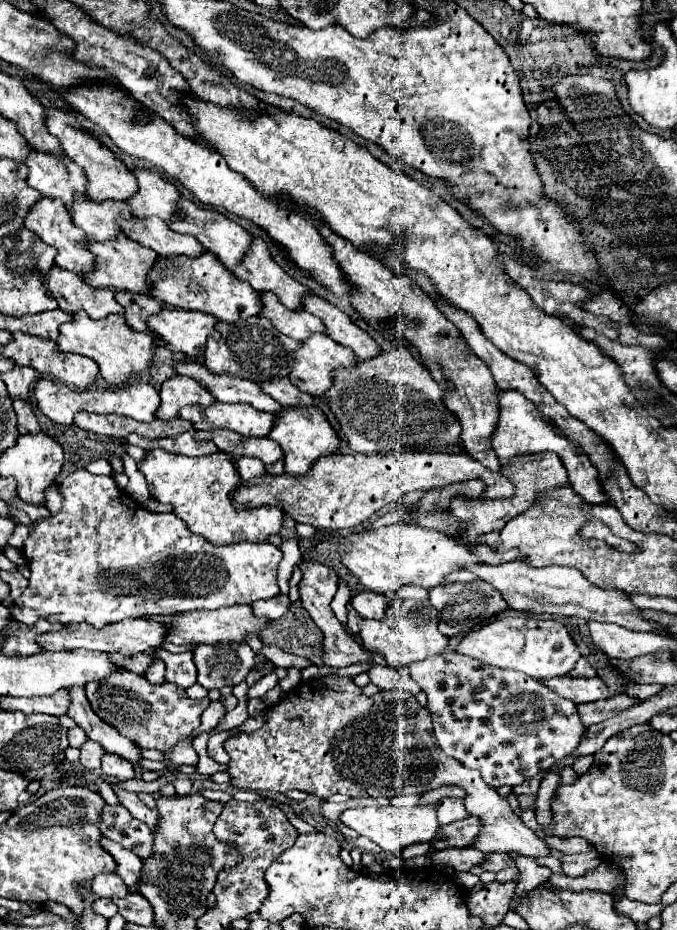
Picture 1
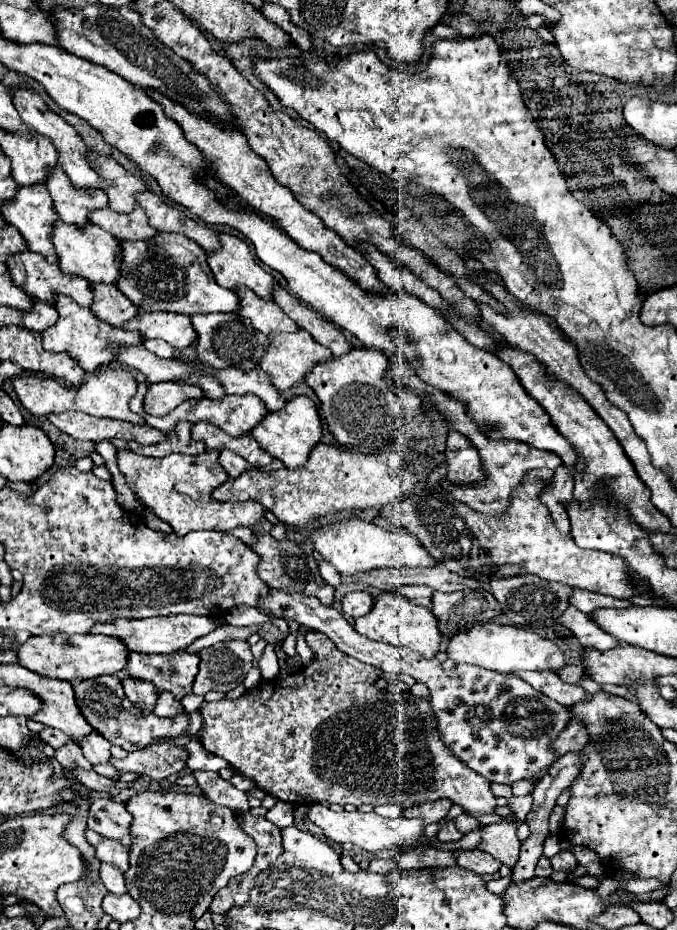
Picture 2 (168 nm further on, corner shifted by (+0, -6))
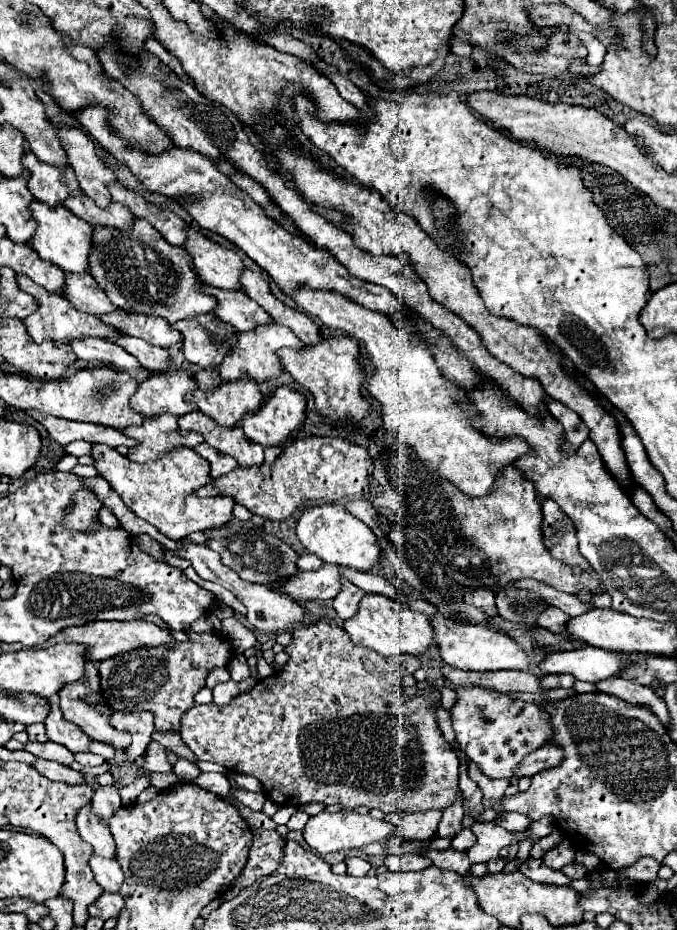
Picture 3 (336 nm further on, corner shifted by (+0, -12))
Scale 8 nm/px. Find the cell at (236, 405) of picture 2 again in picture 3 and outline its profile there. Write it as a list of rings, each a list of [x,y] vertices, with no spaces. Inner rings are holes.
[[[243,376],[237,382],[223,382],[217,390],[195,390],[193,400],[203,414],[213,418],[219,426],[237,426],[241,416],[261,406],[263,396],[253,378]]]

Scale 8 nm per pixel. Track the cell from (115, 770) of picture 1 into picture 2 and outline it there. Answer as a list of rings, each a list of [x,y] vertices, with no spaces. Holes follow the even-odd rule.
[[[93,732],[89,738],[81,740],[79,744],[81,744],[83,752],[85,752],[85,758],[91,764],[109,764],[109,760],[111,760],[111,752],[109,752],[111,744],[101,734]]]

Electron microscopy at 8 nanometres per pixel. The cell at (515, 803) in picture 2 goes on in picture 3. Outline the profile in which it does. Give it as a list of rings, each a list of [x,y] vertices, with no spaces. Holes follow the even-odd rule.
[[[503,812],[497,822],[499,822],[499,826],[503,826],[505,830],[511,830],[511,832],[525,832],[531,824],[531,820],[525,818],[525,814],[517,814],[517,812]]]

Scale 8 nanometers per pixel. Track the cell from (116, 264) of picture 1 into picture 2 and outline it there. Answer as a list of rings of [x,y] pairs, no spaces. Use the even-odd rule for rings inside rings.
[[[57,222],[55,232],[53,232],[53,244],[55,244],[57,256],[59,256],[59,266],[65,274],[81,276],[91,284],[101,284],[101,282],[117,284],[117,280],[121,276],[121,272],[119,272],[121,242],[113,234],[97,228],[95,224],[91,224],[91,228],[87,228],[87,230],[81,230],[77,226]]]

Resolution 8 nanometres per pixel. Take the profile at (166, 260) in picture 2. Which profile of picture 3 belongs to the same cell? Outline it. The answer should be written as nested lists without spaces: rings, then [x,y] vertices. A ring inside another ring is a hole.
[[[135,218],[131,230],[117,232],[117,228],[111,226],[95,226],[93,238],[91,238],[91,250],[89,250],[89,274],[95,278],[99,288],[107,294],[107,298],[121,310],[137,312],[137,314],[155,314],[165,318],[167,322],[175,324],[181,318],[189,318],[193,314],[205,314],[215,310],[215,298],[207,296],[203,290],[199,290],[197,274],[193,274],[193,268],[189,266],[189,254],[181,250],[181,246],[171,246],[153,230],[149,222],[143,218]]]

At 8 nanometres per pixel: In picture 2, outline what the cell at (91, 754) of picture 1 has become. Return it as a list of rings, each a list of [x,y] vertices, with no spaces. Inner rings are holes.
[[[69,740],[69,744],[65,744],[59,750],[55,750],[55,758],[65,768],[83,768],[83,770],[91,770],[93,768],[89,764],[89,760],[83,756],[81,746],[77,742],[73,742],[73,740]]]

